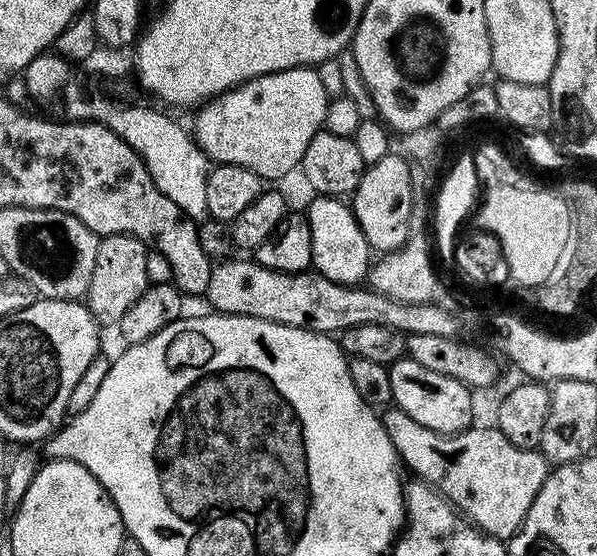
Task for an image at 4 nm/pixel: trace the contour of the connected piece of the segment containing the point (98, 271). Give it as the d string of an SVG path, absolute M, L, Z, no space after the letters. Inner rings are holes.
M107 235L97 243L95 252L95 273L91 275L89 290L84 296L84 303L93 313L93 319L102 327L116 327L121 321L123 312L143 296L150 286L147 280L147 256L149 250L146 244L133 235Z

